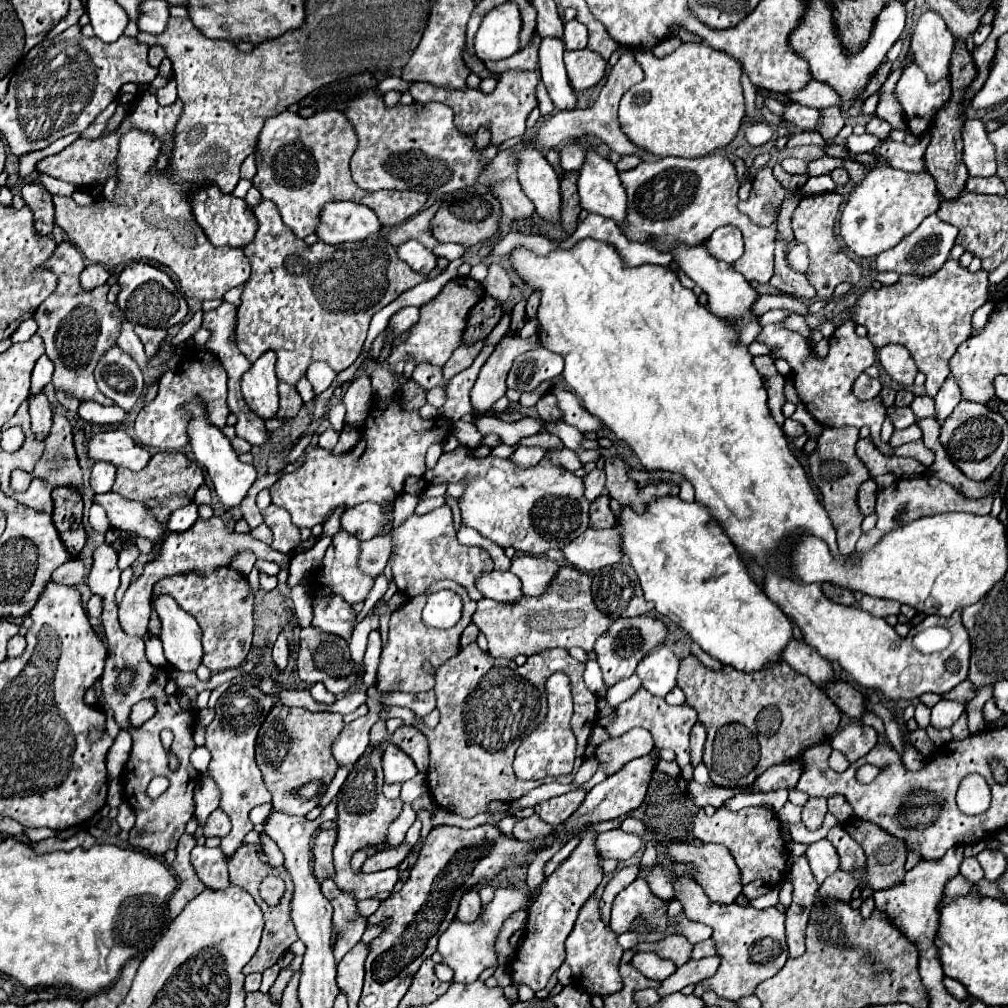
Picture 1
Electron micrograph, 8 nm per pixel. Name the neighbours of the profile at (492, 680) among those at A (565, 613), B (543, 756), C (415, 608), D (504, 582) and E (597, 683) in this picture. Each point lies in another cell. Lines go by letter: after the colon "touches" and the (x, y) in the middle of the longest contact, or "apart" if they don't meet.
A: touches (547, 650)
B: touches (540, 721)
C: touches (436, 667)
D: apart
E: touches (585, 684)

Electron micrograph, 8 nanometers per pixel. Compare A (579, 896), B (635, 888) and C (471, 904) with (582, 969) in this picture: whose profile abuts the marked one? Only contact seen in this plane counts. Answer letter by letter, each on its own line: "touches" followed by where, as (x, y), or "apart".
A: touches (573, 926)
B: touches (612, 929)
C: apart

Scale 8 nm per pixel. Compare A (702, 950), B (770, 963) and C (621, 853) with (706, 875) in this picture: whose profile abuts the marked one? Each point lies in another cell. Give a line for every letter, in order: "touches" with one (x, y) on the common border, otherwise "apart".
A: apart
B: touches (708, 896)
C: apart

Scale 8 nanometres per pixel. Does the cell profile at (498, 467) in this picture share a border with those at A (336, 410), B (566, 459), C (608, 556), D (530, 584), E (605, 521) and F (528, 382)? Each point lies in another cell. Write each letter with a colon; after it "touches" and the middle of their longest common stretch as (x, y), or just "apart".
A: apart
B: touches (558, 463)
C: touches (573, 538)
D: touches (533, 554)
E: touches (588, 514)
F: apart

